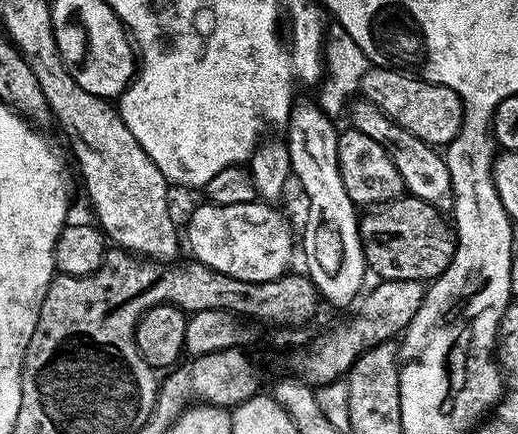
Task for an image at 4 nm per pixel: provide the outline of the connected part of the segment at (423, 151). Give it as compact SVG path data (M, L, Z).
M367 99L359 100L353 100L350 105L350 112L352 111L351 128L358 130L362 135L370 135L370 139L374 139L374 143L378 143L384 148L394 165L398 167L398 173L402 175L404 180L405 190L411 196L422 199L441 211L451 210L452 180L443 156L433 146L418 139L398 123L394 123L374 102Z

